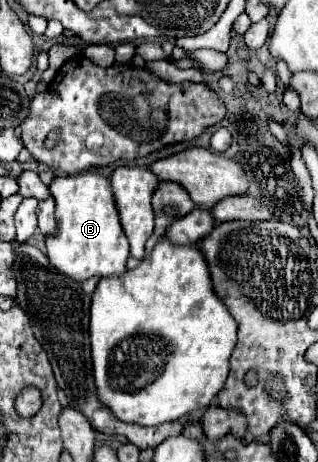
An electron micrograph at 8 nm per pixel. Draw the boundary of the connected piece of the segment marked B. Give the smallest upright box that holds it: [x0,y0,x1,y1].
[45,172,129,282]

